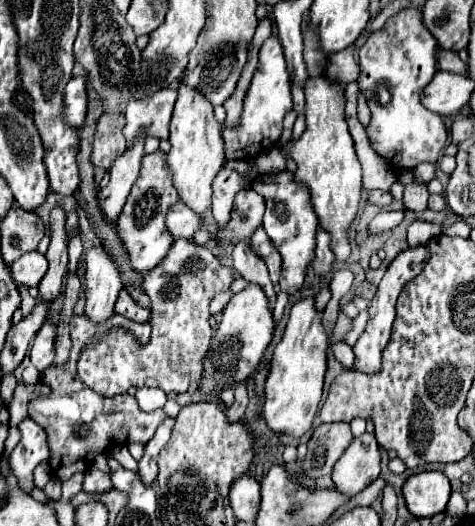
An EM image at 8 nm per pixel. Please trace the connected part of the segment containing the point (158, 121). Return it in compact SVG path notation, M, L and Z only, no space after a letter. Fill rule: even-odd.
M165 87L159 93L153 93L147 99L131 101L125 107L125 119L127 125L123 129L127 147L135 143L135 137L145 131L147 137L167 139L169 137L169 121L173 113L173 105L177 101L177 89Z

